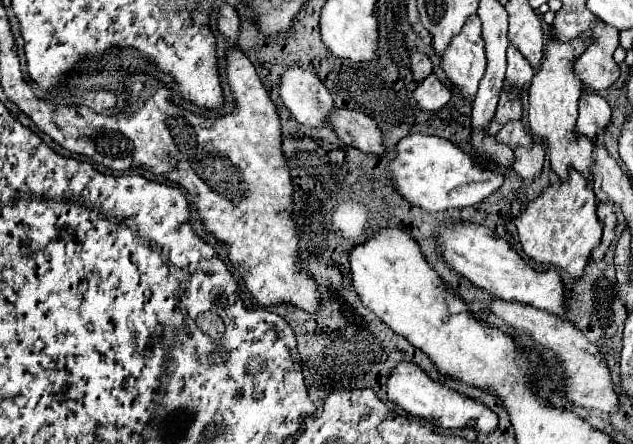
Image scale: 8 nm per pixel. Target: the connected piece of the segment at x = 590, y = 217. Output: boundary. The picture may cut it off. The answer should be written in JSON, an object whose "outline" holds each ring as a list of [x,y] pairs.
{"outline":[[[570,168],[568,180],[558,180],[556,184],[546,186],[540,196],[528,202],[526,210],[516,218],[522,250],[536,262],[566,268],[572,278],[580,278],[592,248],[598,246],[602,236],[602,222],[596,216],[596,206],[598,202],[590,180]]]}

